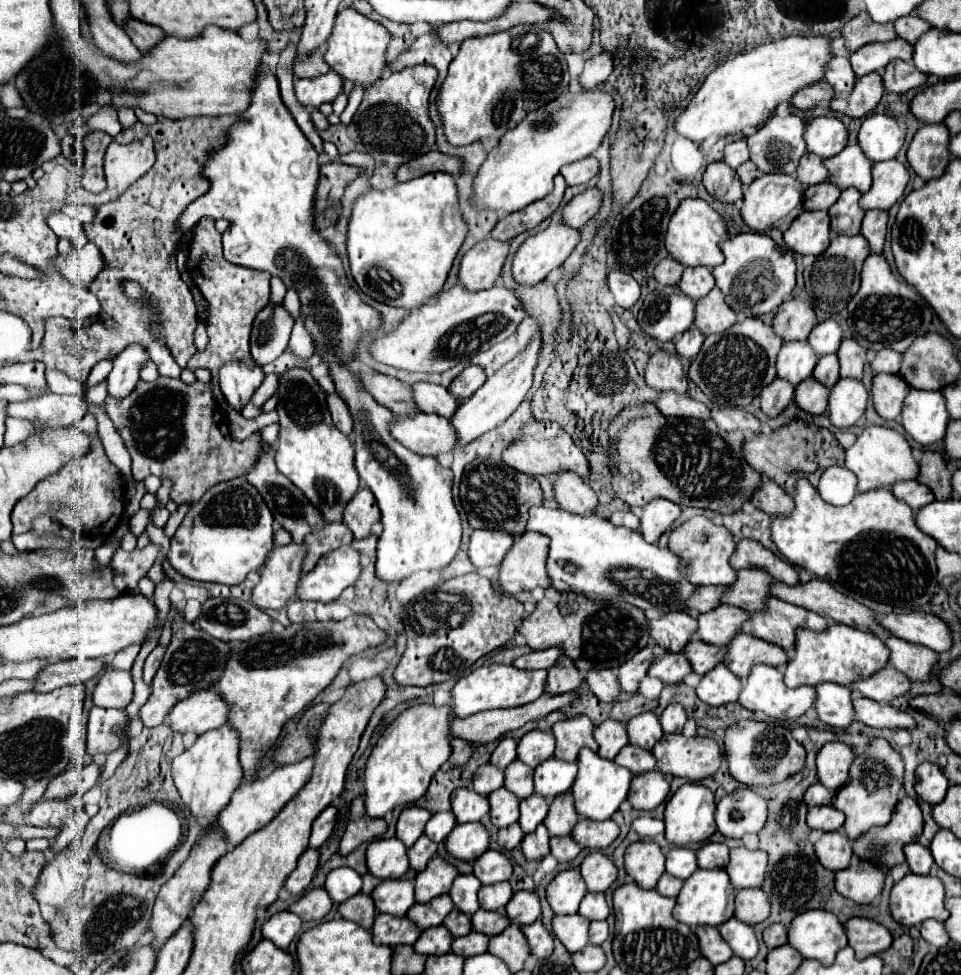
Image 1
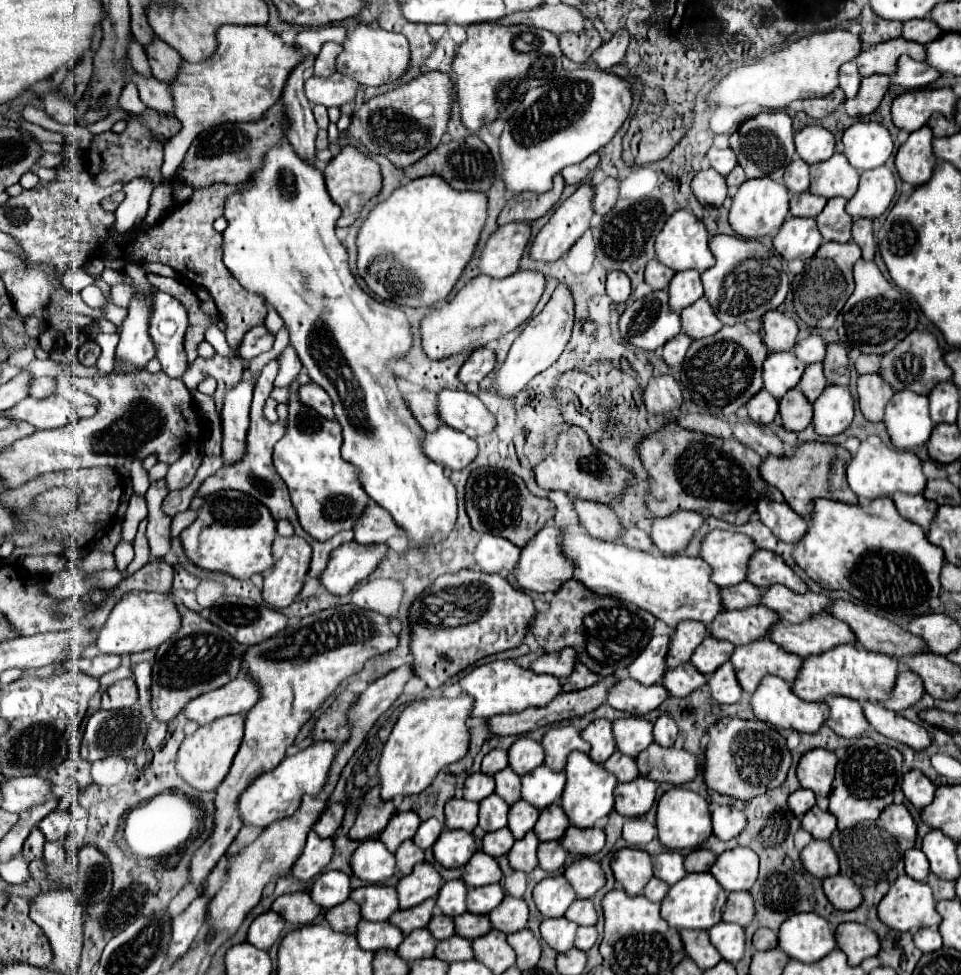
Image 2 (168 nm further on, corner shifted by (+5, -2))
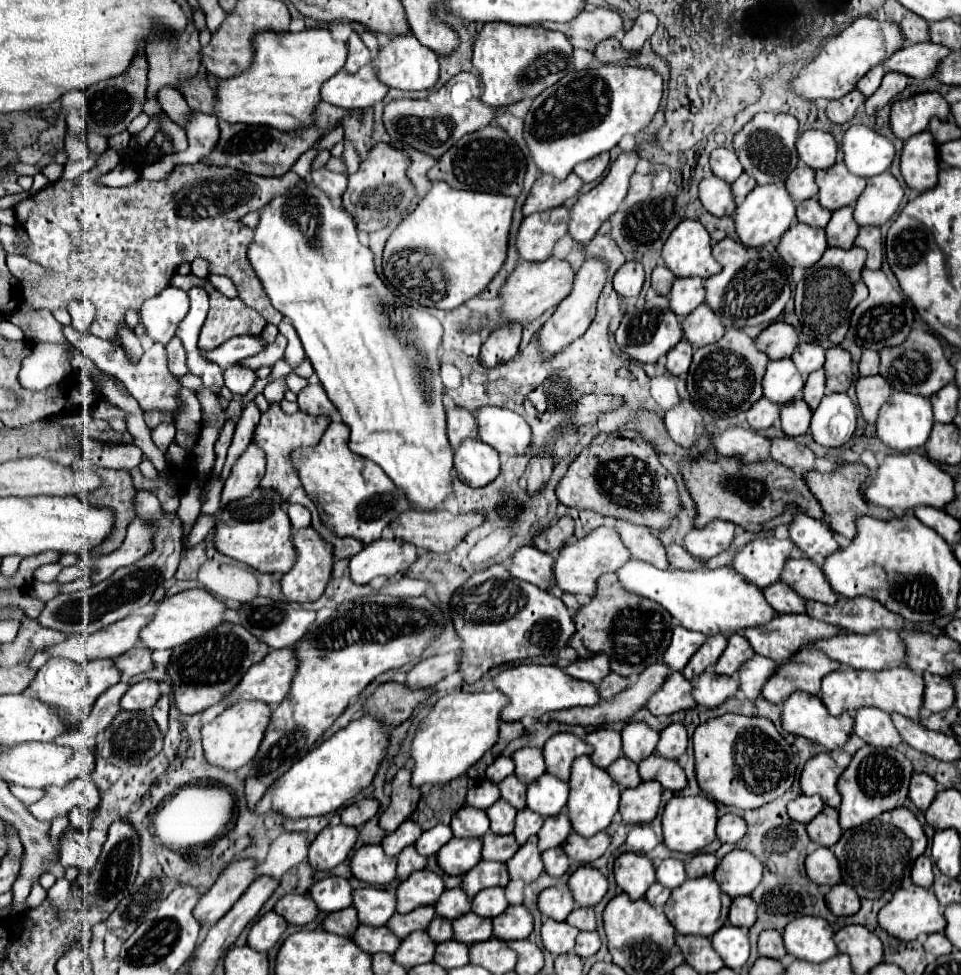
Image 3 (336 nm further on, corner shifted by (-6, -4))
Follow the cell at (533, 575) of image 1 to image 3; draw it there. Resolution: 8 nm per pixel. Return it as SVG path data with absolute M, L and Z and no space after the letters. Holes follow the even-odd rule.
M603 525L595 531L591 531L585 539L569 539L565 547L559 551L559 557L555 559L555 585L561 587L567 593L581 593L581 595L595 595L595 583L603 573L617 571L631 559L629 549L619 541L619 533L615 527Z

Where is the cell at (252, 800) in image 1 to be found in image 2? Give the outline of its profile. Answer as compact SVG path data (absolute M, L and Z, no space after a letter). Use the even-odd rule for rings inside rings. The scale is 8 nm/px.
M328 741L314 743L298 751L296 755L282 759L282 763L276 769L260 775L256 781L252 781L246 787L246 791L238 799L238 813L242 823L264 829L274 821L294 815L294 811L302 801L302 795L316 795L322 789L334 755L336 755L334 743L328 743Z

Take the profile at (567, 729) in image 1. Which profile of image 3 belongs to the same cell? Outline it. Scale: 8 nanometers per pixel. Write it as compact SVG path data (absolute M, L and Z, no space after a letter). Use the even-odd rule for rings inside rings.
M557 733L543 745L543 757L545 757L545 771L561 777L563 781L569 781L571 763L581 755L591 755L593 749L587 745L581 737L573 733Z

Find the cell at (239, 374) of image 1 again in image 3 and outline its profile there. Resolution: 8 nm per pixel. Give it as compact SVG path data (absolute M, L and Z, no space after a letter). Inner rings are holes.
M251 443L237 461L237 465L233 467L229 479L225 481L221 505L229 505L231 501L251 495L259 487L263 473L265 473L265 455L257 445Z

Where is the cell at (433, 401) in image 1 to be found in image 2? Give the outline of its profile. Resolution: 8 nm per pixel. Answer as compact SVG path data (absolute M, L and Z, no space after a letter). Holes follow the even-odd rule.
M444 389L436 395L438 417L442 423L466 433L468 437L478 437L490 433L494 419L482 401L466 391Z

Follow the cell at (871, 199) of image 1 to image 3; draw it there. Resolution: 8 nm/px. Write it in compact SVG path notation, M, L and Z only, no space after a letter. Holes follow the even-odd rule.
M889 171L881 173L879 177L867 179L867 187L855 203L853 217L857 225L881 227L895 215L901 199L903 189L899 181Z

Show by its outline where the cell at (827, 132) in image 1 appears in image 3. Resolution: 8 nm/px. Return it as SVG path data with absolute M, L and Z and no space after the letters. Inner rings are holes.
M805 131L795 147L799 159L815 171L831 167L837 157L837 143L827 131Z

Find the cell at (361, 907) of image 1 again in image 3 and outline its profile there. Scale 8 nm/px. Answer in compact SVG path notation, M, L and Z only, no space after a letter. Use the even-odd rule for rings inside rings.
M347 907L347 909L341 909L341 911L329 913L323 919L323 929L331 931L335 935L341 935L341 937L353 937L357 927L359 927L359 921L357 921L355 907Z

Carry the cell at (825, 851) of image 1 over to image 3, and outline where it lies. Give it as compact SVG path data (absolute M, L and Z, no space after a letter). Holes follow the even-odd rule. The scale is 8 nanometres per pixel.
M819 847L815 853L811 853L805 861L807 877L815 881L817 885L835 885L841 881L839 861L827 847Z

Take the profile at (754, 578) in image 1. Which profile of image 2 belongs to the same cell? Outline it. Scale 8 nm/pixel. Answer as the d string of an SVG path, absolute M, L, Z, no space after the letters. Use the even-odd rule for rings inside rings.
M784 585L762 589L762 597L760 597L760 605L770 607L774 613L778 613L782 623L806 621L810 615L822 613L826 609L826 603L828 597L824 595L816 595L812 591L800 595Z

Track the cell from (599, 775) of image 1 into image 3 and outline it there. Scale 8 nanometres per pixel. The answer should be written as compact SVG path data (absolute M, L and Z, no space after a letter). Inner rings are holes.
M587 755L579 757L571 767L569 801L567 801L567 813L569 813L573 831L583 835L583 837L593 837L595 833L607 829L613 815L617 813L619 795L621 795L621 787L609 777L607 771L593 765Z

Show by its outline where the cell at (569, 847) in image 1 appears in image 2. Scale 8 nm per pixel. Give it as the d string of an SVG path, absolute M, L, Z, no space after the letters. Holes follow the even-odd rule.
M546 841L538 845L538 861L544 871L558 871L566 863L566 857L568 853L564 847L560 847L558 841Z

